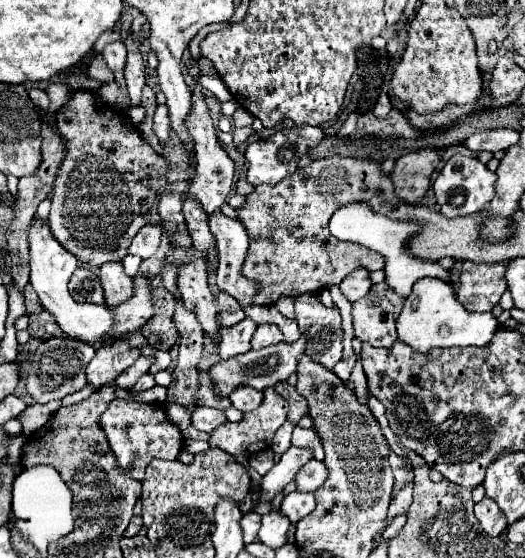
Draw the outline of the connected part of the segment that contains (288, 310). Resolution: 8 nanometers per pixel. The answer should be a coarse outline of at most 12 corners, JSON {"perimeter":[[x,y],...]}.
{"perimeter":[[281,297],[274,303],[286,317],[294,319],[294,298]]}

